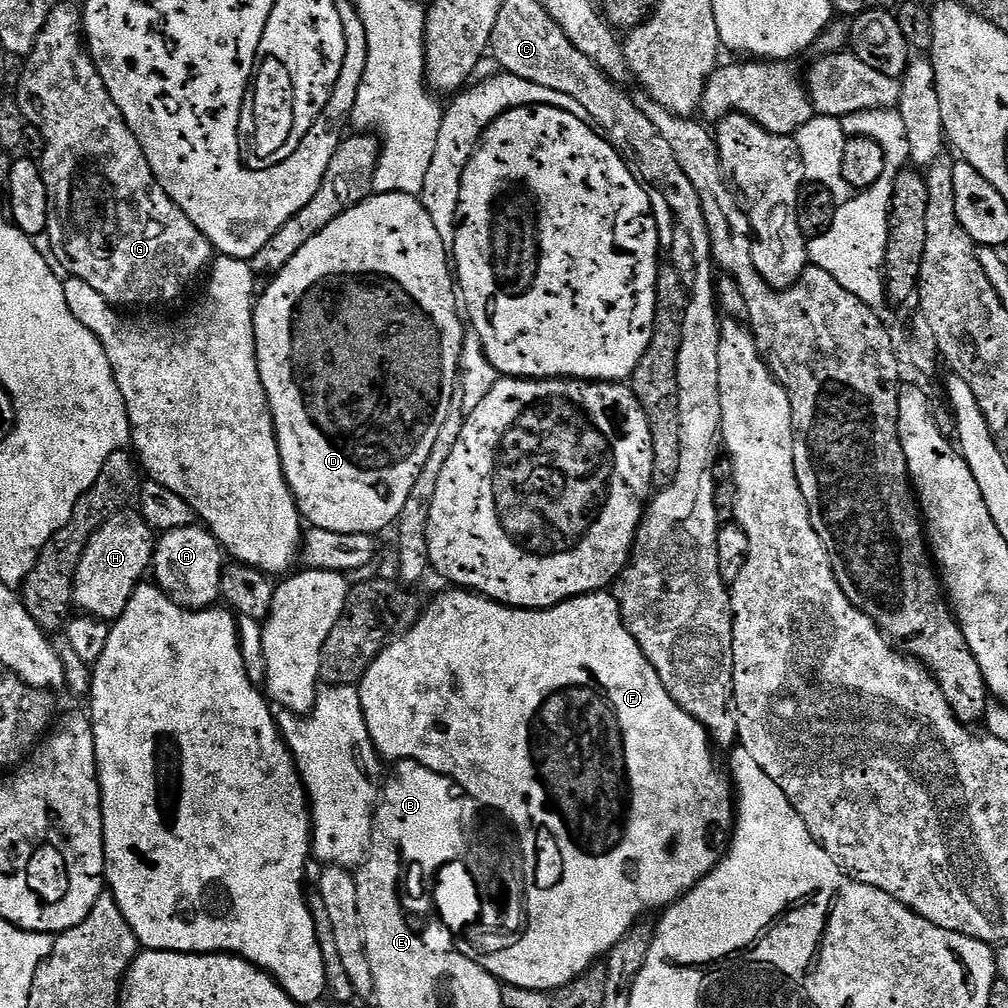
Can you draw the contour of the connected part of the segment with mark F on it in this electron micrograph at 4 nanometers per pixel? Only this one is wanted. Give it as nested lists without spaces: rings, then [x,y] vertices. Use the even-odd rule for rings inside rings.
[[[467,590],[448,591],[452,592],[442,593],[429,608],[425,607],[416,625],[381,650],[379,658],[360,677],[358,707],[363,716],[362,728],[381,757],[384,755],[391,762],[412,760],[430,771],[447,776],[464,789],[463,794],[456,794],[462,802],[460,818],[464,818],[466,826],[470,824],[472,828],[470,842],[478,842],[482,850],[486,850],[483,891],[486,906],[496,922],[496,929],[506,930],[506,942],[483,957],[484,969],[495,976],[501,985],[548,994],[583,976],[599,961],[596,960],[599,956],[600,959],[607,957],[617,942],[635,929],[632,927],[636,919],[647,908],[663,910],[675,904],[684,893],[716,869],[728,850],[734,831],[734,788],[725,777],[725,781],[720,777],[712,761],[713,745],[708,732],[694,717],[686,714],[674,698],[670,698],[654,666],[650,666],[642,654],[638,642],[620,617],[620,603],[615,595],[604,590],[590,592],[587,596],[565,600],[555,608],[533,610],[510,608]],[[499,820],[513,824],[520,831],[522,843],[528,844],[532,840],[532,853],[521,858],[520,869],[508,864],[504,857],[504,848],[500,844],[506,843],[508,836],[500,832]],[[523,924],[528,925],[520,936],[519,928]]]

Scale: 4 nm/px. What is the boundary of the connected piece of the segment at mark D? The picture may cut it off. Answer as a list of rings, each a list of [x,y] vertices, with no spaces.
[[[376,192],[369,195],[367,200],[361,204],[353,204],[344,209],[340,216],[333,218],[320,233],[314,234],[312,238],[292,258],[283,269],[271,277],[268,289],[259,293],[256,302],[256,311],[252,313],[254,322],[254,338],[256,339],[256,361],[258,362],[258,374],[264,387],[264,393],[268,399],[268,408],[272,412],[272,424],[276,427],[276,445],[280,451],[280,464],[284,467],[284,480],[288,483],[288,489],[292,492],[292,498],[300,509],[301,517],[311,527],[321,528],[322,530],[334,530],[338,534],[358,534],[366,532],[371,534],[380,534],[383,528],[390,529],[397,523],[400,515],[403,514],[403,508],[406,506],[407,499],[410,498],[410,492],[414,490],[415,482],[420,474],[420,469],[425,466],[434,448],[436,439],[440,432],[438,427],[438,416],[436,420],[436,407],[440,404],[440,395],[444,392],[444,360],[440,357],[440,343],[444,339],[452,340],[456,336],[456,331],[460,328],[460,320],[456,317],[456,308],[458,312],[458,296],[454,291],[454,272],[450,267],[450,252],[446,247],[446,240],[440,237],[440,232],[436,229],[436,224],[432,221],[433,213],[429,211],[423,199],[402,194],[401,192]]]

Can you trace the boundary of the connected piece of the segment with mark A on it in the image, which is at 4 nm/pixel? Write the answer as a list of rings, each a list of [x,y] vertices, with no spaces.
[[[203,526],[175,528],[155,541],[150,561],[155,583],[178,606],[199,610],[211,608],[221,599],[220,579],[226,567],[226,553]]]

